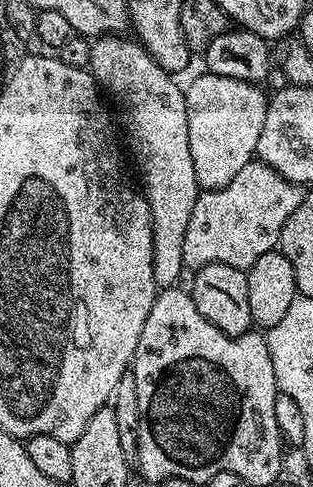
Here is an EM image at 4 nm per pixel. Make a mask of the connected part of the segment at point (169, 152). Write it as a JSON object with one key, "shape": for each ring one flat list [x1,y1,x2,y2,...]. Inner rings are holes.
{"shape":[[109,34,91,41,87,67,101,89,113,92,124,107,128,119,128,144,140,171,139,183,148,199,152,215,152,265,157,289,171,288,186,265,182,258,182,241,194,202,201,186,190,158,190,136,186,134,185,89,175,84,173,73,160,68,144,45,135,39,123,40,120,34]]}

